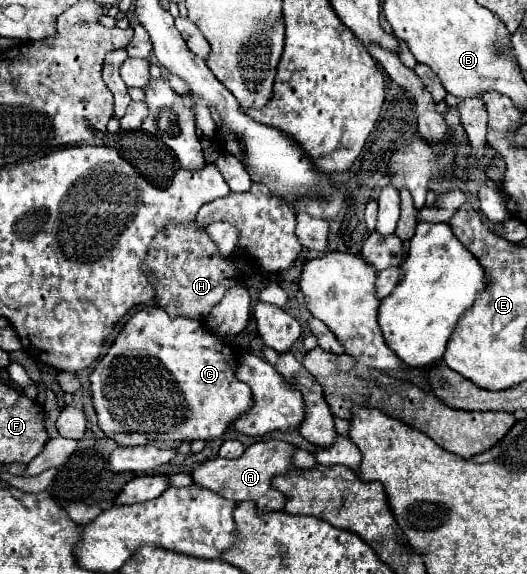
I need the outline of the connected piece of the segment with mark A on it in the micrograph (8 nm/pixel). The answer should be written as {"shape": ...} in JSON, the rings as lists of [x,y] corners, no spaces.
{"shape":[[[269,439],[269,441],[261,441],[255,443],[251,447],[245,449],[245,453],[237,459],[223,459],[223,457],[215,457],[209,461],[203,461],[193,473],[193,483],[197,487],[205,487],[225,499],[231,499],[235,503],[239,501],[253,501],[259,513],[271,513],[271,511],[279,511],[283,509],[283,503],[287,501],[279,491],[275,491],[271,487],[271,479],[275,475],[283,475],[289,471],[291,467],[291,455],[293,455],[295,447],[285,443],[285,441],[277,441],[277,439]]]}

